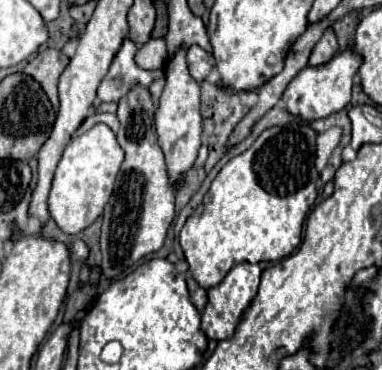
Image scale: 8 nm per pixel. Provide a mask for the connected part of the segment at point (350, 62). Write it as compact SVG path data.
M347 49L345 53L337 53L329 63L321 67L305 67L301 75L291 79L283 93L283 103L287 105L287 111L295 117L305 119L307 123L313 123L317 119L329 117L343 109L351 101L351 87L353 87L353 75L357 73L361 65L361 57L353 53L353 49Z

